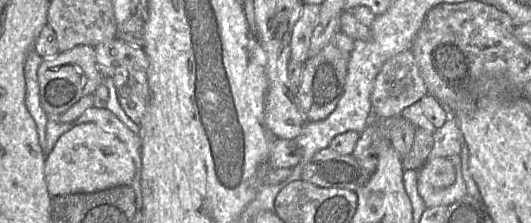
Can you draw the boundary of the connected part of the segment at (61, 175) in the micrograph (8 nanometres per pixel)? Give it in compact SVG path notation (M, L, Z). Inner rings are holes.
M92 122L65 132L45 160L45 179L51 197L129 186L134 176L135 164L125 144Z

